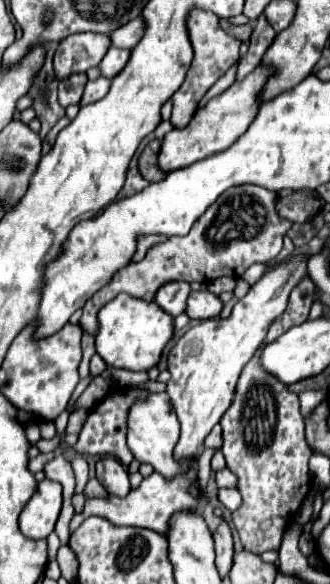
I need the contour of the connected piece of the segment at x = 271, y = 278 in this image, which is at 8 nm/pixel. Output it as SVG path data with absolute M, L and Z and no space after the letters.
M296 254L290 260L276 264L270 272L260 276L260 280L248 290L244 298L234 304L228 318L210 318L190 326L190 330L172 348L168 356L168 370L172 378L168 382L166 394L170 396L182 426L180 440L174 450L178 458L198 458L202 454L204 438L232 404L234 388L242 368L262 346L274 320L286 310L290 292L302 278L308 276L308 258L308 254Z

